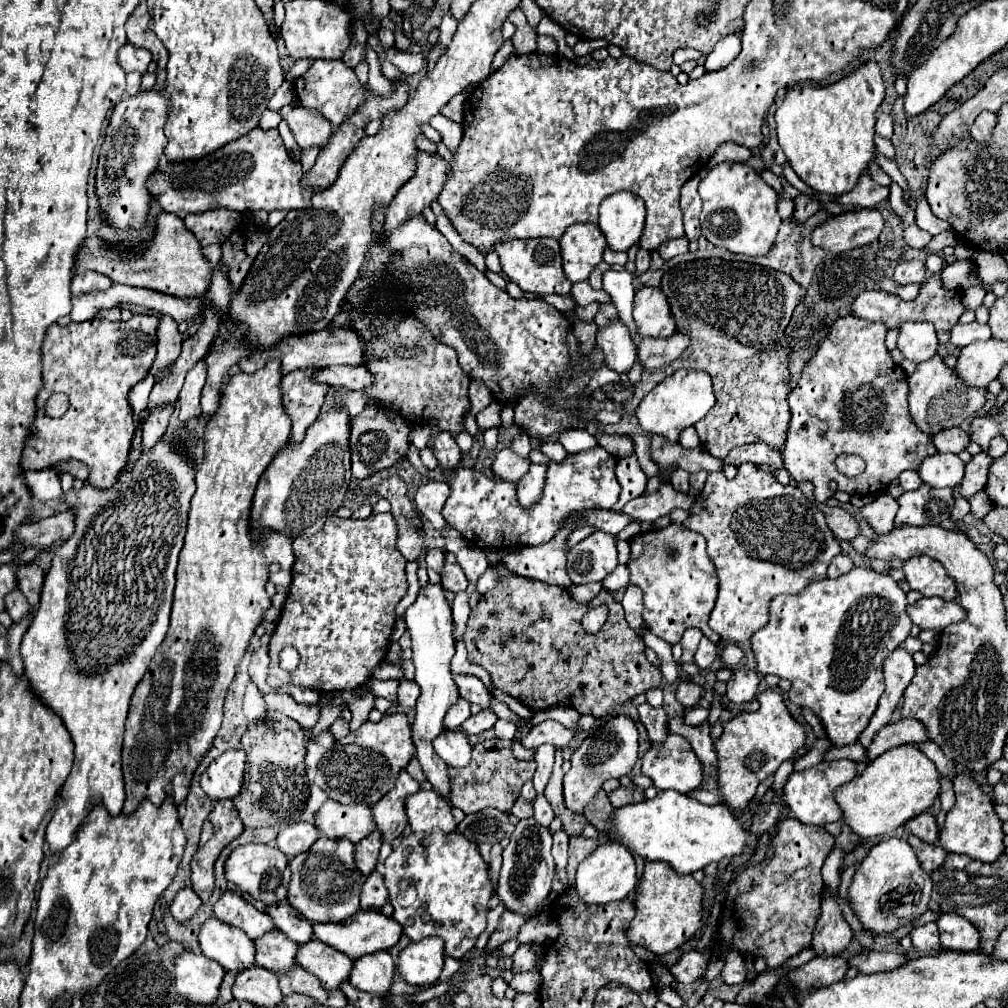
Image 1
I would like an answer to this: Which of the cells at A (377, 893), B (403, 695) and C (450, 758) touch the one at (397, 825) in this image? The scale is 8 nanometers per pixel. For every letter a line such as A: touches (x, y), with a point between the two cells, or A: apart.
A: apart
B: apart
C: apart

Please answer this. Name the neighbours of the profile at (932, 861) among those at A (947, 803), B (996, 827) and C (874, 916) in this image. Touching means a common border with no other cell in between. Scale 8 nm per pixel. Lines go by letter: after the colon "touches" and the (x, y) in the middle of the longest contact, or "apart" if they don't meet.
A: apart
B: touches (942, 847)
C: touches (917, 857)

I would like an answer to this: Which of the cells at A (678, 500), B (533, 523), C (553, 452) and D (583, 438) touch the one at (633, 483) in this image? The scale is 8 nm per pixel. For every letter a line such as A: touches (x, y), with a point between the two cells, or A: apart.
A: touches (629, 501)
B: touches (618, 483)
C: apart
D: apart

